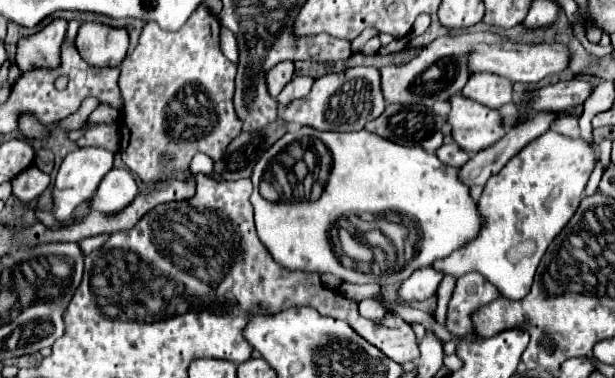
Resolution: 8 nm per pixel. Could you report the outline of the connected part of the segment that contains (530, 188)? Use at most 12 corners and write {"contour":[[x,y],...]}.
{"contour":[[552,130],[478,200],[474,240],[432,266],[520,300],[582,200],[596,148]]}

